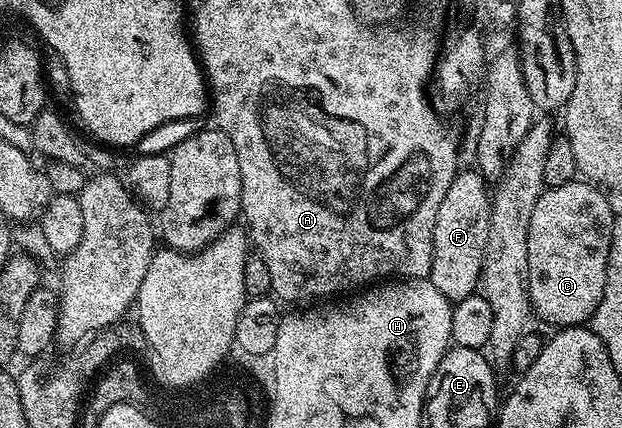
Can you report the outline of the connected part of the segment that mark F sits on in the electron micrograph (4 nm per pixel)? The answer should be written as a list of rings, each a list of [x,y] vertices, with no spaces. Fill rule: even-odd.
[[[461,168],[451,180],[451,188],[443,195],[443,204],[435,212],[433,259],[427,281],[435,284],[451,304],[478,293],[481,268],[485,264],[485,245],[489,231],[491,190],[487,179],[476,169]]]

